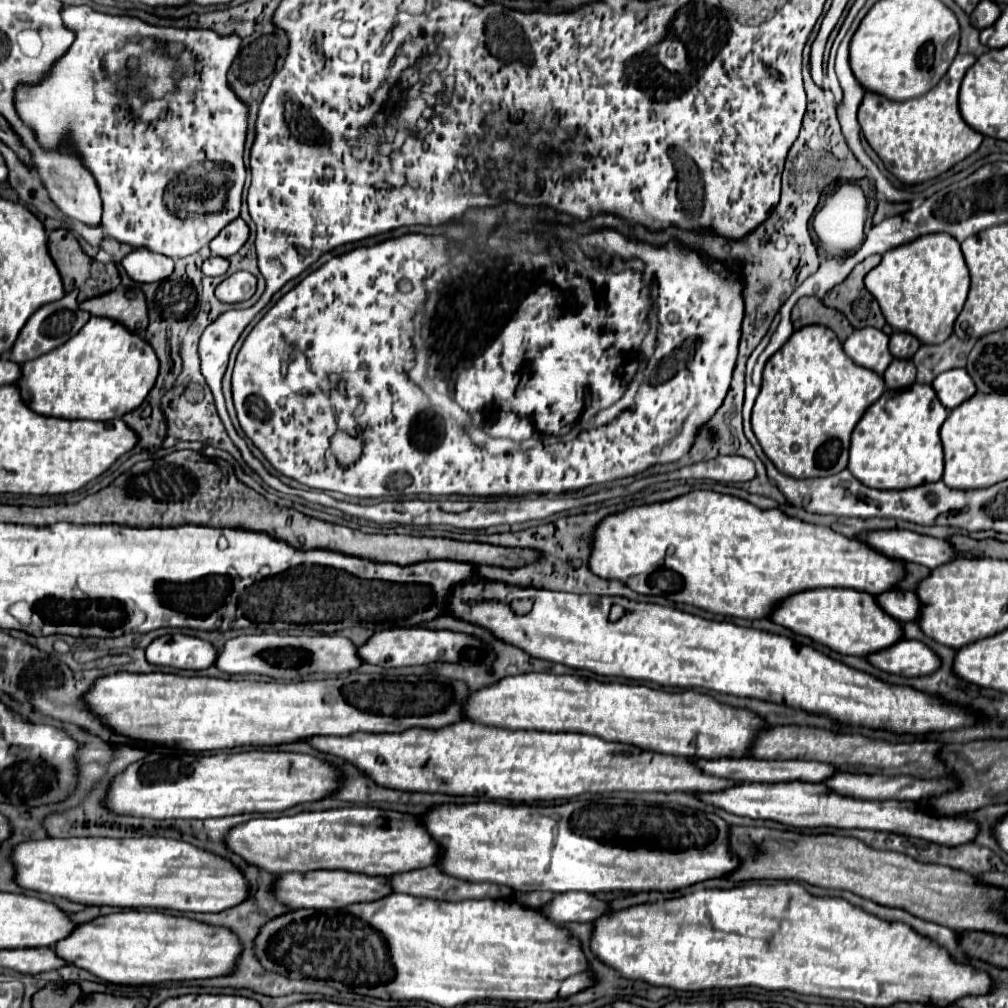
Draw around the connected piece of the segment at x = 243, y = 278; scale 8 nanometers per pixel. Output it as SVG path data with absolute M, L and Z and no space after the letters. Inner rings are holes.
M236 272L216 286L216 298L222 302L244 302L256 292L256 278L250 272Z

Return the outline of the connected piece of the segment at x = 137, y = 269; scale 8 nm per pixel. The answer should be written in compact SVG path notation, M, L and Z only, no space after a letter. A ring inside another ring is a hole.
M136 248L122 260L122 266L136 282L158 282L172 274L174 260L146 248Z

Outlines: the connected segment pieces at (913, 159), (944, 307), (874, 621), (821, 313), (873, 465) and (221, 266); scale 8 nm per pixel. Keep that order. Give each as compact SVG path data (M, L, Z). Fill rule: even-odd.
M958 54L952 66L948 68L946 76L928 94L920 98L894 102L874 92L864 94L864 100L858 110L862 134L882 158L884 166L904 184L920 184L946 172L956 162L976 152L982 144L984 136L964 122L958 108L960 82L974 62L976 56Z
M926 234L906 246L888 250L882 262L866 274L864 282L894 330L906 330L922 344L942 344L950 338L966 302L970 274L956 238L950 234Z
M810 590L786 598L772 616L772 622L826 644L848 656L870 656L902 640L902 624L882 610L874 596L858 590Z
M800 298L792 310L792 324L794 328L804 328L808 324L822 324L822 326L828 326L830 330L836 332L836 336L844 342L852 332L854 328L850 326L850 322L846 322L844 314L834 310L834 308L828 308L822 304L822 300L818 298Z
M912 384L906 390L886 390L862 416L852 432L848 470L870 488L904 490L938 482L944 472L940 426L948 410L938 402L930 384Z
M210 256L204 260L202 264L202 272L206 276L224 276L228 270L228 260L226 258L218 258L218 256Z

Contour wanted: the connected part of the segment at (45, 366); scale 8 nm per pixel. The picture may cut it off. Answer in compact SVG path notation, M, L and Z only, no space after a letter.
M92 316L86 322L86 326L74 338L70 338L70 342L62 344L58 350L52 350L50 354L44 354L42 358L36 358L34 362L26 362L22 366L22 378L18 386L22 390L24 402L38 414L82 420L114 420L136 410L144 402L148 392L154 388L158 370L158 356L142 336L130 334L126 326L110 322L110 318Z

